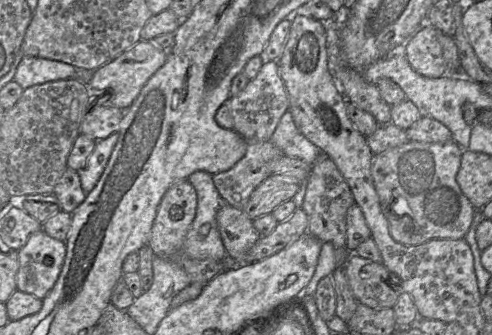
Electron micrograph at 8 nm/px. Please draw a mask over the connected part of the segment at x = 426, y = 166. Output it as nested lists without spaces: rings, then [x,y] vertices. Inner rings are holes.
[[[453,140],[444,143],[427,143],[408,141],[407,143],[388,149],[380,154],[374,155],[371,165],[371,175],[374,187],[379,197],[382,212],[389,224],[389,232],[392,238],[403,245],[412,246],[422,244],[431,239],[463,239],[468,232],[474,215],[475,208],[468,198],[462,193],[456,175],[460,168],[463,149]],[[398,199],[404,199],[407,207],[413,213],[415,220],[414,231],[405,231],[400,223],[402,214],[397,218],[393,213],[397,210],[392,205],[401,206]]]

